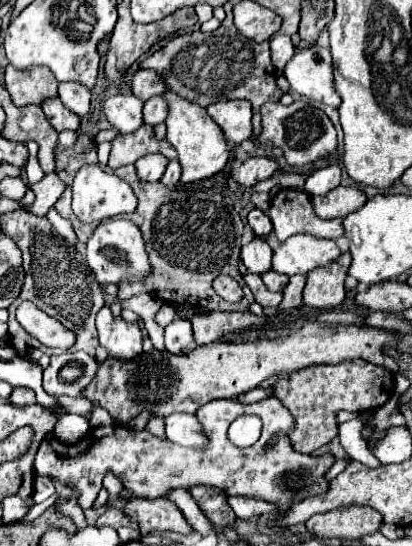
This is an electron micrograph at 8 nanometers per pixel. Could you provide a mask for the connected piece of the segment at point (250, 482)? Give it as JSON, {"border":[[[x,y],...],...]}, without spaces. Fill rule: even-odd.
{"border":[[[274,395],[248,405],[240,403],[238,399],[212,399],[198,409],[196,417],[204,425],[204,431],[210,439],[210,443],[202,451],[166,443],[164,439],[154,437],[148,431],[136,433],[126,429],[124,425],[110,425],[90,429],[90,433],[74,445],[66,445],[56,437],[46,437],[36,453],[34,471],[36,475],[56,479],[70,489],[78,489],[78,503],[84,509],[92,507],[108,471],[112,471],[122,481],[124,489],[128,489],[134,497],[156,499],[176,487],[186,489],[190,485],[202,483],[218,487],[226,495],[244,495],[274,503],[280,515],[284,515],[294,503],[300,503],[306,497],[322,495],[322,491],[330,487],[326,471],[334,465],[334,455],[326,453],[314,457],[294,451],[288,437],[288,433],[294,429],[294,417],[290,415],[290,411],[286,411],[286,407],[282,407],[282,403],[278,403],[278,399],[274,399]],[[244,413],[254,413],[262,419],[262,433],[254,445],[248,449],[238,449],[228,441],[226,429],[238,415]],[[272,435],[278,435],[276,445],[266,451],[264,447]]]}

